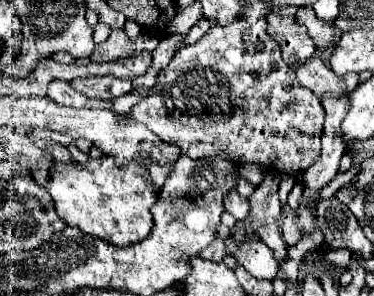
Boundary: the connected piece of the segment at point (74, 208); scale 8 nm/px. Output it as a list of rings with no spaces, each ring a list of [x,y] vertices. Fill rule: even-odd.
[[[112,156],[90,158],[84,164],[78,162],[54,162],[46,192],[54,200],[58,216],[68,224],[80,228],[90,236],[108,240],[116,246],[128,246],[144,240],[152,228],[150,208],[158,200],[158,192],[150,180],[150,174],[140,164],[116,166]]]

